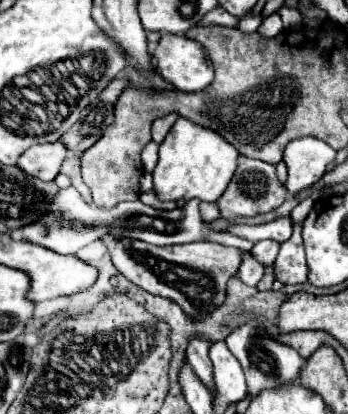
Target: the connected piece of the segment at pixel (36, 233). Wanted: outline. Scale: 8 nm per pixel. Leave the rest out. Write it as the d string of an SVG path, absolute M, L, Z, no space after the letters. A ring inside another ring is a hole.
M70 186L70 188L58 190L58 194L50 200L50 210L46 210L46 214L42 218L38 218L38 222L30 222L30 226L22 226L22 230L18 234L22 236L22 240L34 242L38 246L46 246L48 250L54 250L56 254L76 254L82 246L96 242L96 240L104 238L106 234L114 234L118 238L126 236L126 238L142 240L142 242L156 244L156 246L212 240L212 242L218 242L224 246L236 246L244 252L252 250L254 242L250 242L250 240L238 238L234 234L212 234L208 230L210 226L206 222L202 222L202 218L200 218L198 204L200 204L200 200L190 200L184 204L184 208L166 212L166 210L150 208L150 206L142 204L140 200L134 200L134 202L120 202L118 206L114 206L110 210L102 210L102 208L88 204Z

